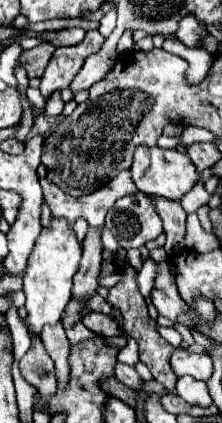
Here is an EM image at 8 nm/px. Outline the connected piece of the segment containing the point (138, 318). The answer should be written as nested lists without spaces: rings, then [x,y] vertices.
[[[132,267],[122,269],[122,281],[120,281],[116,287],[110,289],[110,295],[108,295],[106,301],[120,311],[120,315],[122,315],[122,325],[124,325],[126,335],[130,335],[130,337],[134,337],[134,339],[138,341],[140,361],[142,361],[144,365],[148,365],[148,369],[152,371],[152,375],[154,375],[156,381],[160,381],[170,393],[174,393],[178,377],[176,377],[174,371],[170,369],[170,361],[168,361],[168,359],[170,359],[170,351],[174,351],[174,347],[172,347],[170,343],[166,343],[166,341],[158,335],[158,331],[156,331],[156,321],[148,317],[146,301],[144,301],[144,297],[142,297],[140,291],[138,291],[136,271],[134,271]]]

